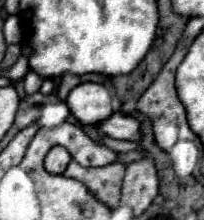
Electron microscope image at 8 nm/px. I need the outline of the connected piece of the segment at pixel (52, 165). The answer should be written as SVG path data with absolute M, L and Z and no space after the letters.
M55 146L45 156L45 170L49 174L63 174L69 162L71 162L71 154L63 146Z

